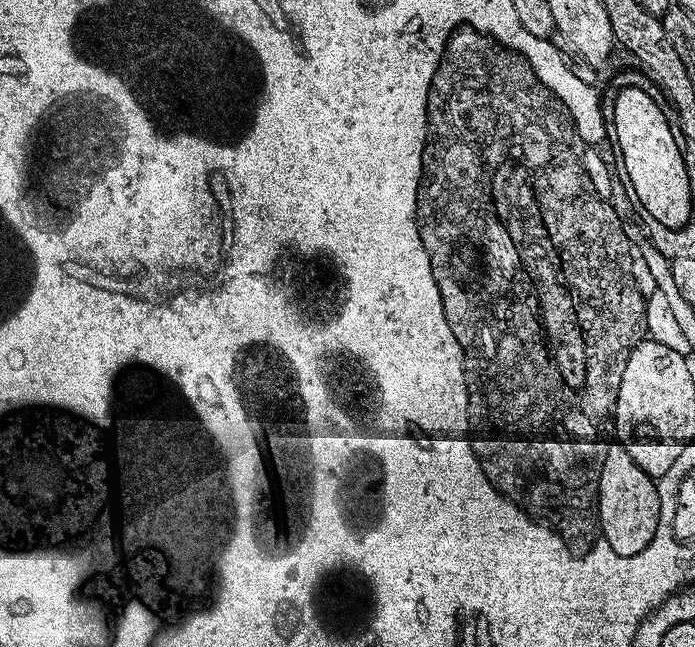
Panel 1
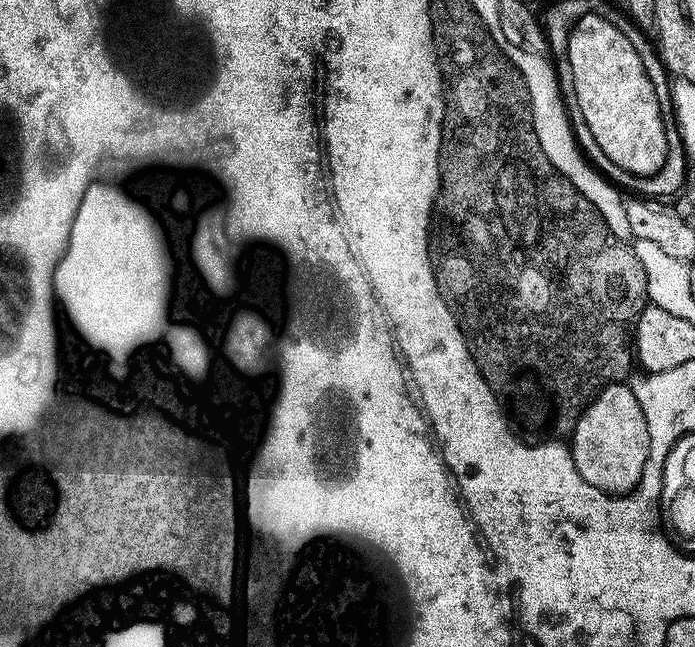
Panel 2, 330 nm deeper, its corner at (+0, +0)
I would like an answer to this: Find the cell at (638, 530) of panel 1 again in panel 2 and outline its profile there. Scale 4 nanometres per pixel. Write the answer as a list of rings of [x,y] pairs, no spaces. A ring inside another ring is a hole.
[[[627,383],[608,384],[596,393],[572,429],[571,440],[572,467],[590,488],[613,494],[627,494],[643,481],[646,458],[650,454],[650,430],[646,426],[646,414],[642,414],[642,406],[638,406],[638,398]]]

